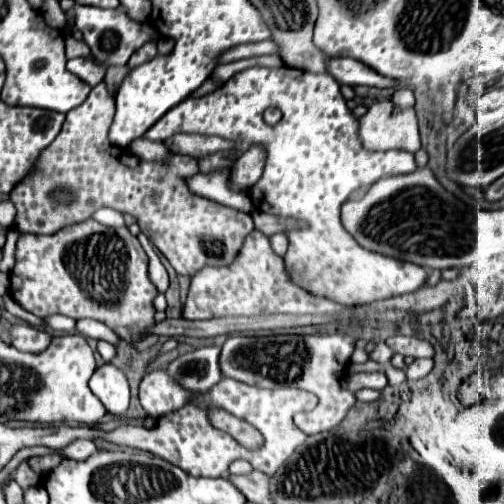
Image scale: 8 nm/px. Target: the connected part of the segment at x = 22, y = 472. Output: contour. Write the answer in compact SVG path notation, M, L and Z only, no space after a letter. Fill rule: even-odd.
M27 460L15 469L13 477L23 490L36 486L40 482L40 476L31 469Z

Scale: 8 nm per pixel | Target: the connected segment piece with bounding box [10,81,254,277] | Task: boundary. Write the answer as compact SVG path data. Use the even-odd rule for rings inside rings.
M98 83L88 99L68 111L60 135L44 151L44 167L56 171L52 179L32 179L10 193L18 209L14 227L20 233L56 233L72 223L86 221L96 209L112 207L136 217L142 233L168 259L178 275L194 277L204 267L226 267L240 253L244 239L254 231L248 213L196 197L186 187L186 177L200 171L196 159L170 155L168 165L140 161L128 149L112 147L108 133L115 115L114 95L106 83ZM54 193L68 193L72 199L60 201Z

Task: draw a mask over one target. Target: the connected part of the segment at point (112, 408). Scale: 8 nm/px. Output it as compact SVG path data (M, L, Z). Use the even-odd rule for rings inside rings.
M112 363L98 367L90 379L92 393L112 415L124 415L130 404L130 388L126 375Z

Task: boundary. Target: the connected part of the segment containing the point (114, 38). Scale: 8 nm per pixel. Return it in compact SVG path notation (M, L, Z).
M74 5L74 15L76 15L76 29L82 33L92 55L98 61L102 61L104 65L126 65L130 55L136 49L140 49L148 39L158 35L150 25L134 23L120 9L100 9L100 7L92 7L92 5Z

